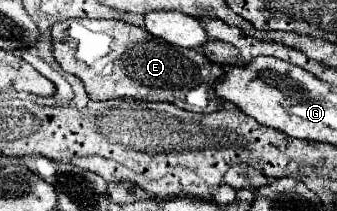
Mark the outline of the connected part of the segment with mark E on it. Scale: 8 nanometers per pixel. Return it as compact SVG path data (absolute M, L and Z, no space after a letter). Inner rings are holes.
M68 19L52 25L52 55L66 73L76 75L90 99L106 101L114 97L130 97L138 101L166 101L184 107L184 93L200 83L210 87L204 113L222 107L222 101L212 93L214 81L224 73L216 63L206 63L208 77L200 75L200 53L194 49L174 47L158 37L152 37L142 27L128 25L118 19Z

